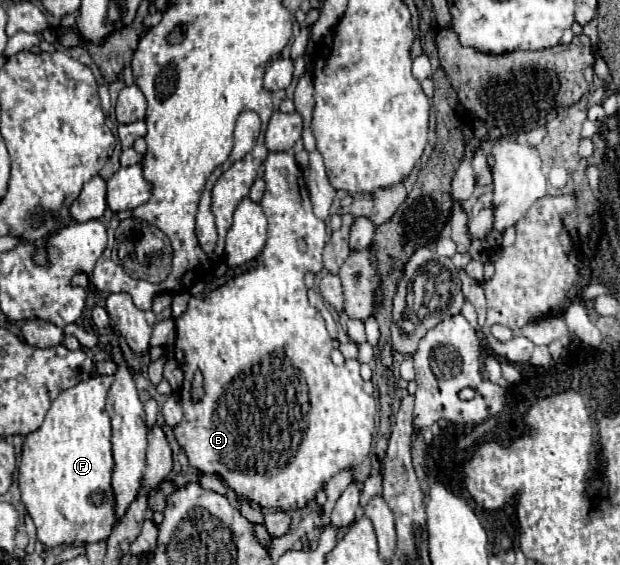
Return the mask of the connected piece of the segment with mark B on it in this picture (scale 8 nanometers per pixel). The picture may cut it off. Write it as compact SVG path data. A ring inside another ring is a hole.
M285 151L285 153L269 153L267 161L265 161L265 175L263 175L267 189L263 195L263 213L267 215L269 221L269 239L267 245L263 249L263 253L257 257L257 267L251 273L243 273L235 279L231 279L229 283L225 283L223 287L215 289L209 293L209 297L197 301L197 297L191 297L187 303L187 311L175 321L177 327L177 339L175 339L175 359L183 371L183 385L181 385L181 405L183 405L183 421L179 425L173 427L173 435L177 439L177 443L185 449L189 463L193 467L197 467L201 473L217 473L233 491L237 497L245 497L251 503L259 505L261 509L301 509L305 507L309 501L315 499L315 495L319 491L323 491L325 483L337 475L343 469L355 469L357 465L363 463L363 459L369 455L371 451L371 443L373 443L373 433L375 433L375 413L377 413L377 403L371 395L367 395L363 391L363 379L359 375L359 361L357 359L347 359L341 367L333 365L331 361L331 349L333 349L333 339L329 337L327 329L325 329L325 321L321 317L321 313L309 305L307 299L307 287L305 287L305 273L319 273L323 269L323 261L321 261L321 253L323 253L323 245L327 243L327 225L325 221L317 219L313 215L311 209L311 201L309 201L309 191L303 179L303 171L299 169L299 165L295 163L293 153ZM297 239L305 239L307 243L307 251L299 251L297 247ZM195 371L203 373L205 379L205 397L199 403L191 401L191 379L195 375Z

